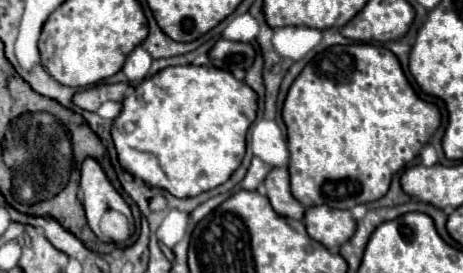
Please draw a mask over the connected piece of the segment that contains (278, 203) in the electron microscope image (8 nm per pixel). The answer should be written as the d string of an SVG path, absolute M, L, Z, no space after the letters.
M274 168L266 182L266 196L270 198L272 208L286 218L294 218L294 220L302 220L304 218L304 206L292 196L290 192L290 174L288 168Z

